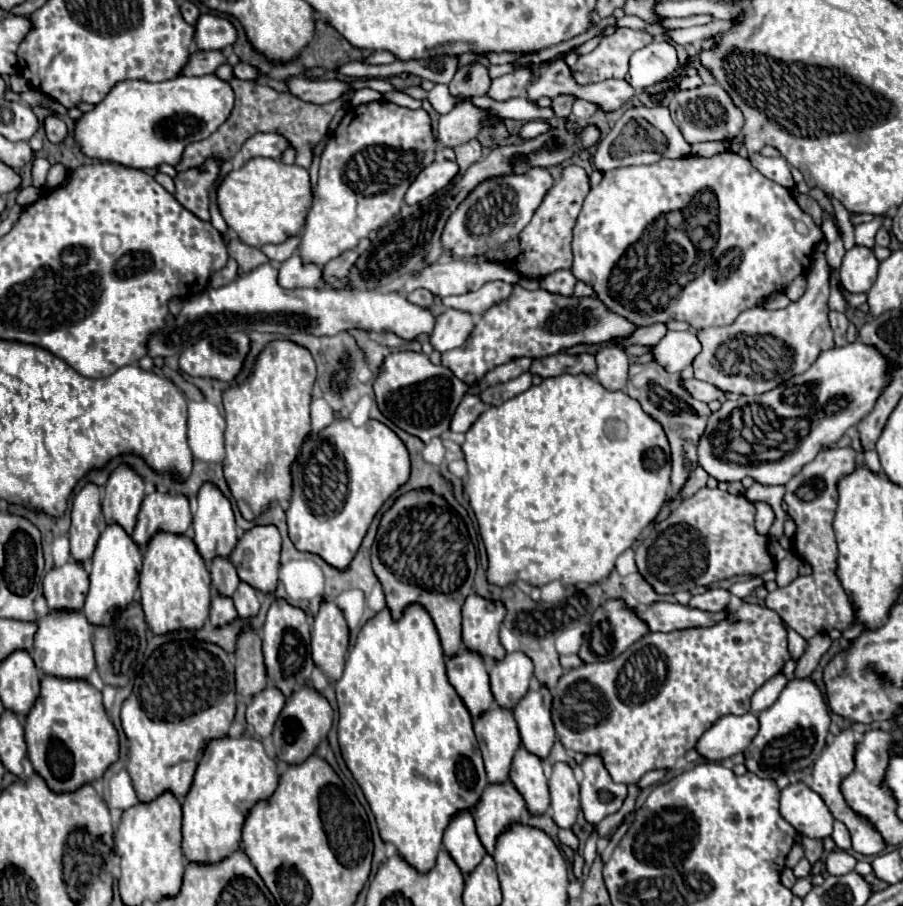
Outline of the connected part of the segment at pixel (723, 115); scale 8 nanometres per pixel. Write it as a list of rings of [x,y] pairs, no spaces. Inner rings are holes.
[[[705,84],[693,90],[681,90],[673,96],[669,102],[669,110],[673,114],[673,120],[677,128],[681,130],[683,138],[689,144],[695,142],[717,142],[717,140],[733,140],[741,134],[741,128],[745,124],[745,118],[741,116],[741,110],[729,100],[729,94],[719,84]]]

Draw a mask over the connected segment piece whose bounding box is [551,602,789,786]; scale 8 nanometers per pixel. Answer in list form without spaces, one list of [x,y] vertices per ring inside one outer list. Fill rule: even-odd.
[[[743,602],[739,608],[731,608],[727,606],[725,612],[729,612],[729,616],[737,616],[737,624],[733,624],[733,620],[719,620],[717,624],[709,626],[709,628],[685,628],[685,630],[673,630],[667,634],[655,632],[655,634],[645,634],[641,640],[637,640],[633,646],[629,646],[619,658],[609,660],[609,662],[597,662],[597,664],[581,664],[579,668],[573,668],[569,672],[565,672],[561,676],[561,680],[557,682],[555,690],[553,690],[553,708],[551,708],[551,716],[553,716],[553,724],[557,730],[557,736],[561,740],[561,744],[571,750],[571,752],[581,752],[585,756],[601,756],[609,776],[615,782],[623,782],[623,784],[637,784],[639,778],[645,772],[651,770],[667,770],[673,768],[679,756],[685,756],[685,752],[689,752],[695,742],[699,740],[699,736],[709,730],[721,716],[727,714],[747,714],[751,710],[751,696],[753,692],[763,686],[771,676],[775,676],[777,672],[783,670],[783,664],[789,658],[789,650],[787,650],[787,632],[785,632],[785,624],[779,618],[777,612],[773,612],[767,606],[759,606],[759,604],[747,604]]]

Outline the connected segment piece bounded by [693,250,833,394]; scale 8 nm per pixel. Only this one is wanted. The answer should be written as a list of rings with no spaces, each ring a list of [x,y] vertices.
[[[817,250],[807,270],[807,292],[799,302],[791,302],[785,310],[751,308],[727,328],[701,330],[697,336],[703,350],[693,360],[695,378],[721,388],[725,394],[763,394],[803,374],[819,352],[833,348],[833,330],[827,320],[829,276],[831,266],[825,252]]]

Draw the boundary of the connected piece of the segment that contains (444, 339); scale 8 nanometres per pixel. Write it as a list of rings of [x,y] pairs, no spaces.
[[[445,310],[437,316],[437,324],[431,334],[431,344],[437,352],[459,348],[467,340],[471,330],[473,330],[471,314],[459,310]]]

